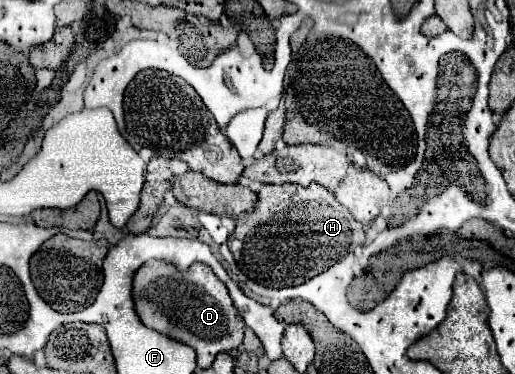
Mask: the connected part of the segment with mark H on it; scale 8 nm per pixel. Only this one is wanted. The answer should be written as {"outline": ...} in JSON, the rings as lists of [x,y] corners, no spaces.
{"outline":[[[266,183],[258,193],[258,203],[252,213],[246,213],[236,221],[236,229],[228,239],[228,247],[236,259],[238,269],[266,287],[292,287],[304,283],[306,279],[314,279],[314,275],[322,275],[322,271],[330,271],[334,263],[340,263],[356,249],[356,219],[348,209],[344,209],[336,195],[318,183],[308,187],[282,183],[270,185]]]}

